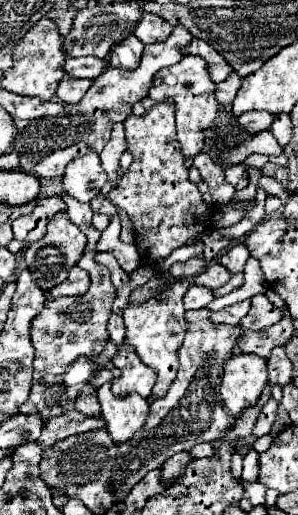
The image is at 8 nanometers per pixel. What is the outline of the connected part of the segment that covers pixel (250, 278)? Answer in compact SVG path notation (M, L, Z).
M250 257L250 259L246 261L246 267L244 267L244 285L238 287L238 289L234 289L232 293L228 293L228 295L224 295L224 297L214 299L214 301L208 305L208 309L210 309L210 311L220 311L220 309L224 309L224 307L228 307L228 305L240 303L240 301L250 299L250 297L254 297L254 295L258 295L258 293L264 293L264 291L266 291L266 279L264 279L264 275L262 275L260 263L258 263L254 257Z

